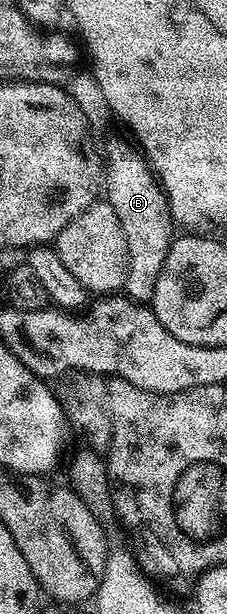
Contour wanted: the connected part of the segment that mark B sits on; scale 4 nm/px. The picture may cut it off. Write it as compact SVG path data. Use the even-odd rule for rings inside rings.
M113 140L109 144L107 179L103 188L109 191L107 203L115 210L119 226L123 226L123 238L127 238L124 295L134 302L152 301L159 270L163 270L163 258L167 258L167 250L175 239L175 221L169 200L148 161L131 144L129 146L121 140Z

